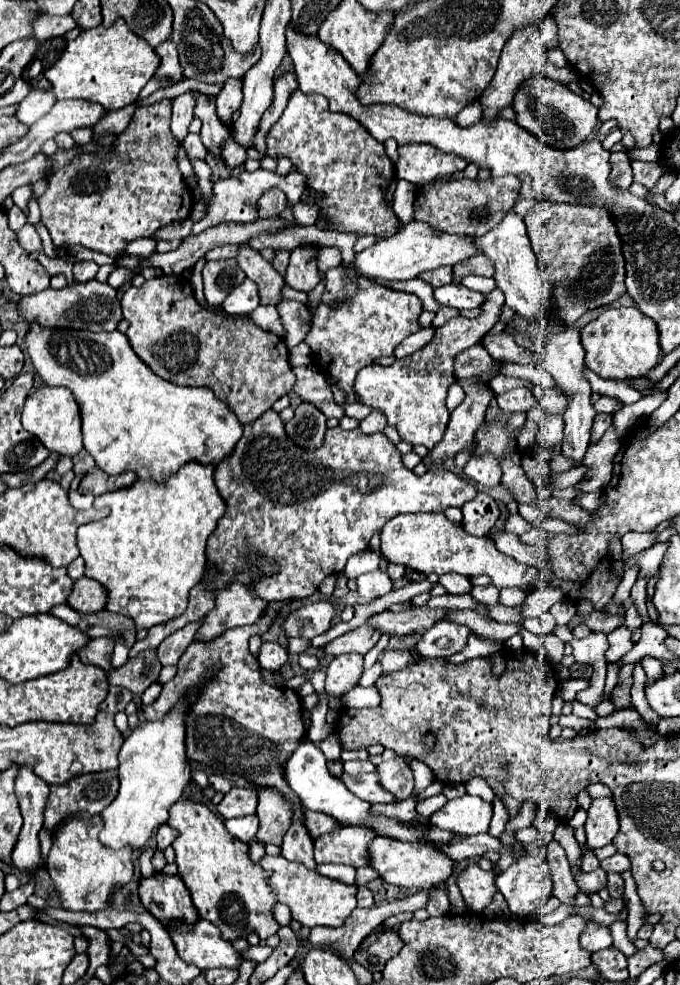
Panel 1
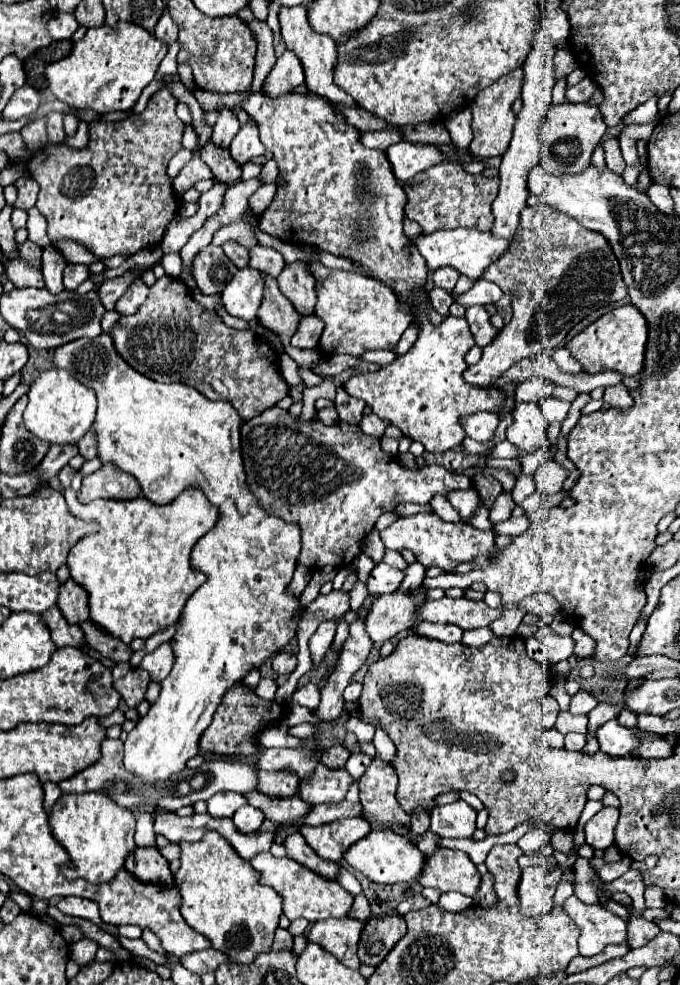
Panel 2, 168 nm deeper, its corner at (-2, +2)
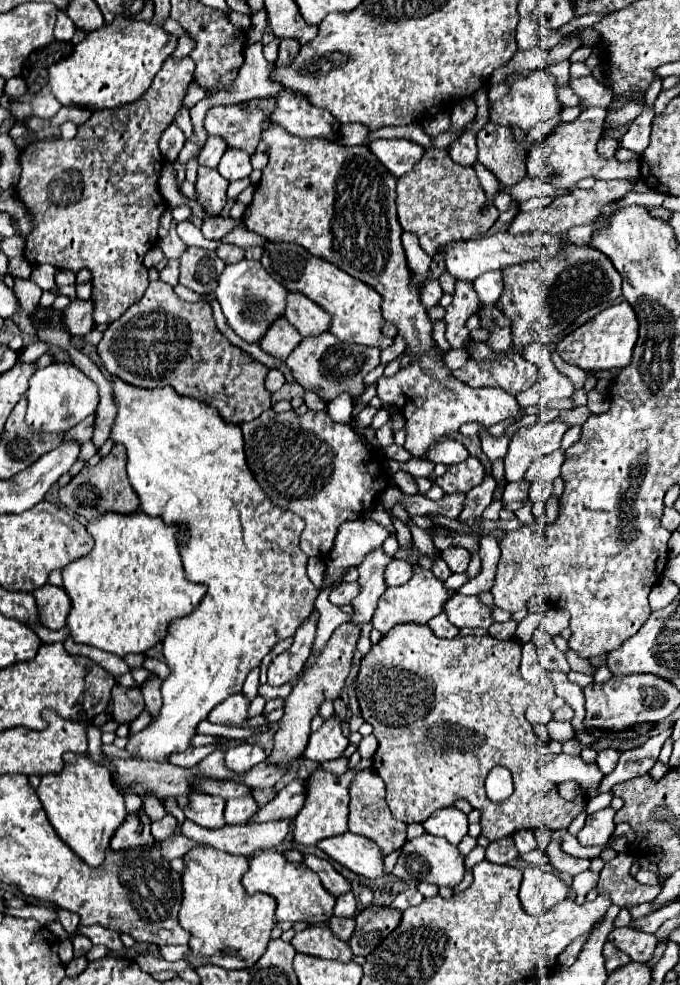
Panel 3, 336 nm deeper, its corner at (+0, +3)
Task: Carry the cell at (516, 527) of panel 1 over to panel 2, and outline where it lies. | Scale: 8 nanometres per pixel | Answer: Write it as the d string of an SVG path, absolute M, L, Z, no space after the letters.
M501 491L499 497L495 499L491 511L489 511L489 521L491 521L491 523L499 523L499 521L509 519L513 507L515 507L515 503L513 503L511 495L509 495L507 491Z

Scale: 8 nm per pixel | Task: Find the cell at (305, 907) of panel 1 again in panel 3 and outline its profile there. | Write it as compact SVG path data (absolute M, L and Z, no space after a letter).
M261 850L251 858L249 870L243 876L243 886L247 894L267 892L277 900L277 912L275 912L277 922L305 920L309 924L325 924L333 916L337 902L335 896L325 892L315 872L311 872L305 864L295 864L285 860L277 850Z

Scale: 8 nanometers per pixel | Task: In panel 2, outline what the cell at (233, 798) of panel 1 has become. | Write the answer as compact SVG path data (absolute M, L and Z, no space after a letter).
M217 793L211 799L207 799L207 813L217 819L233 817L233 813L245 803L245 797L239 793Z

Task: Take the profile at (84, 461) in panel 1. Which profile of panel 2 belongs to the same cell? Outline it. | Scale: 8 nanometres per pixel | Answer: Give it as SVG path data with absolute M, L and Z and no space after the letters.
M91 427L85 437L79 441L79 453L85 457L85 459L93 459L97 457L97 435L95 435L95 429Z

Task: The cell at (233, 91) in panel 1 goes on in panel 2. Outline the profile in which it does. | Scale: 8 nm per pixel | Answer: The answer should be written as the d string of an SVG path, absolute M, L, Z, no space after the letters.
M223 109L215 127L213 127L213 137L211 141L217 145L217 147L223 147L227 149L231 145L231 139L237 135L239 131L239 121L237 117L229 111L229 109Z

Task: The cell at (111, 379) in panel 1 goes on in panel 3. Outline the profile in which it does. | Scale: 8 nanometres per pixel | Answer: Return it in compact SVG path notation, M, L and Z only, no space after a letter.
M111 376L111 386L113 386L113 400L117 404L117 416L115 416L115 422L111 426L111 436L109 438L115 444L123 444L127 448L127 474L129 474L133 490L137 492L137 496L141 500L141 510L151 514L151 516L163 518L165 524L179 524L181 528L185 528L183 540L187 540L187 542L181 544L181 558L183 558L183 566L185 566L185 576L191 578L193 582L201 582L201 584L207 586L207 594L203 596L199 606L191 614L187 614L185 618L177 618L177 620L171 622L169 630L167 630L167 636L163 640L163 656L165 656L165 662L169 666L169 676L161 684L163 706L147 728L129 736L129 742L127 742L127 748L125 748L135 758L155 760L155 762L165 764L165 762L169 762L171 754L177 754L177 752L183 752L183 750L191 748L191 740L197 734L197 724L207 720L209 712L217 704L221 704L233 692L239 692L243 688L243 682L245 682L247 674L261 664L261 660L273 650L273 646L277 646L281 640L285 640L285 638L289 638L297 632L297 628L303 624L303 620L307 620L307 616L311 616L311 612L315 608L315 598L319 596L319 592L315 590L315 586L311 584L311 580L307 576L307 556L299 548L299 534L303 532L305 524L293 512L285 512L285 510L277 508L275 504L271 504L271 500L263 494L263 490L259 488L251 470L247 468L245 450L243 450L243 436L241 436L241 428L237 424L227 424L219 416L219 412L215 412L215 408L207 408L207 404L199 404L197 400L191 400L187 396L179 396L175 392L175 388L155 388L155 392L147 392L147 388L131 388L131 384L123 384L123 380L115 380L115 376Z

